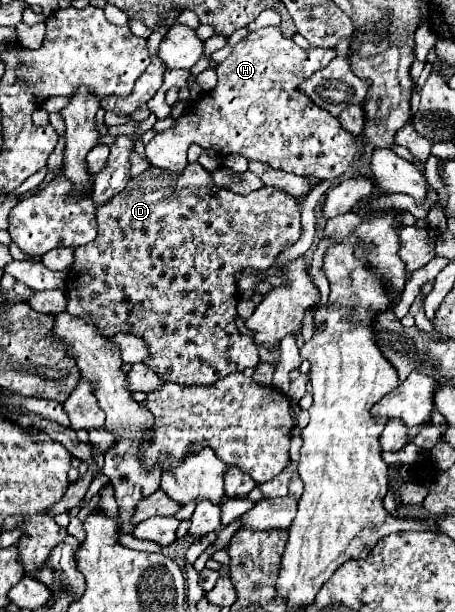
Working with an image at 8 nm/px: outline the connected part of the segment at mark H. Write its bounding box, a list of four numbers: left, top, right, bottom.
[146,27,360,179]

